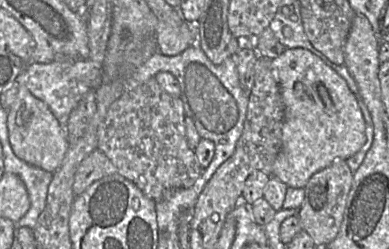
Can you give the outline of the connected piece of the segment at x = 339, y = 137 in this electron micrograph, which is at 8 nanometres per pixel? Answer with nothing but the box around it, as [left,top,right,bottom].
[270,48,367,188]

